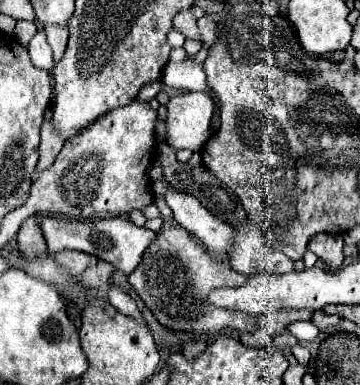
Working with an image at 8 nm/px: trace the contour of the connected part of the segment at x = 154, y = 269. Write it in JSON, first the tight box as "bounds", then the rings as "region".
{"bounds":[129,226,259,338],"region":[[[167,226],[159,230],[157,240],[153,240],[153,244],[145,250],[139,266],[129,274],[129,284],[165,328],[171,328],[175,332],[191,332],[197,338],[219,336],[231,330],[251,334],[259,330],[257,316],[227,308],[215,308],[207,302],[213,288],[239,288],[243,282],[247,282],[243,274],[231,270],[229,262],[213,258],[181,226]]]}

